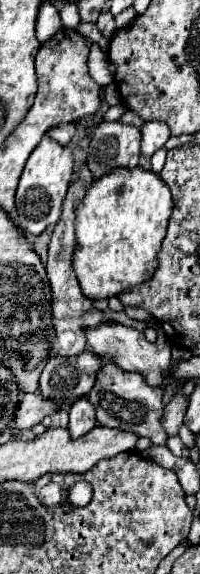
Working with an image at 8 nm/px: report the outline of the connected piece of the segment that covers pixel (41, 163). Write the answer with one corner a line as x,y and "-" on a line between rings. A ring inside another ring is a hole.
43,136
39,146
31,152
23,176
17,188
17,212
21,218
21,226
25,232
39,236
47,226
57,224
61,218
61,204
67,194
73,176
73,154
67,146
61,146
49,136

